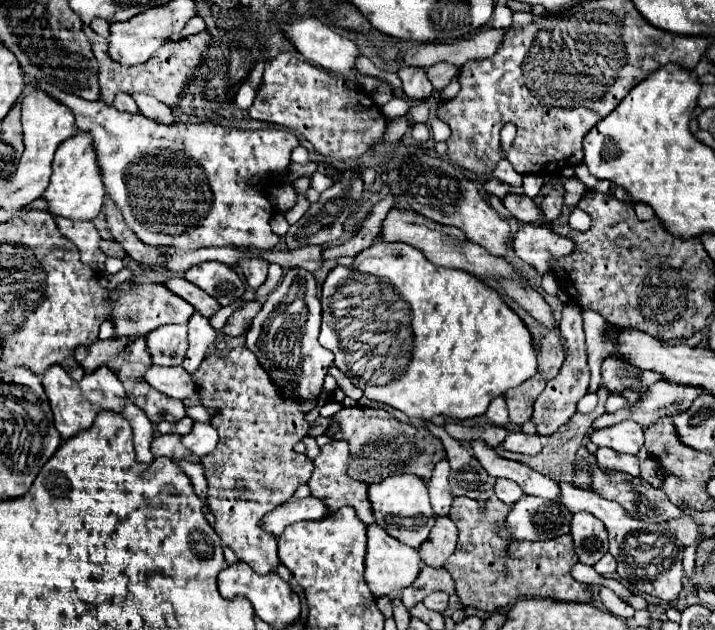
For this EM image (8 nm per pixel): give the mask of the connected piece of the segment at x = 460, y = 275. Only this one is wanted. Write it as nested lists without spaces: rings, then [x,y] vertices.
[[[375,242],[373,246],[369,246],[361,254],[357,254],[351,266],[335,266],[327,274],[327,278],[321,286],[321,306],[323,306],[323,324],[321,324],[319,342],[323,348],[327,348],[335,354],[333,366],[337,366],[357,388],[361,388],[369,400],[389,404],[391,408],[397,408],[407,416],[417,416],[421,420],[431,420],[437,414],[455,418],[455,420],[467,420],[473,416],[481,416],[487,412],[487,406],[493,398],[503,396],[511,388],[517,388],[521,382],[531,378],[533,372],[537,370],[537,350],[533,348],[529,330],[525,328],[521,318],[499,298],[499,294],[495,290],[487,288],[483,282],[479,282],[477,278],[473,278],[471,274],[467,274],[463,270],[435,268],[421,254],[421,250],[413,250],[413,246],[409,246],[409,244]]]

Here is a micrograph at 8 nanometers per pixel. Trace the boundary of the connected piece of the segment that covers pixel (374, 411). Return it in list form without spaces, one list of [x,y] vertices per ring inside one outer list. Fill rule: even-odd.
[[[341,408],[329,422],[329,426],[333,424],[337,424],[339,430],[335,434],[329,434],[329,438],[349,442],[349,476],[361,478],[361,482],[365,482],[367,486],[381,482],[393,474],[415,474],[427,484],[433,474],[433,466],[445,458],[441,440],[435,438],[429,430],[403,424],[389,412],[379,408]]]

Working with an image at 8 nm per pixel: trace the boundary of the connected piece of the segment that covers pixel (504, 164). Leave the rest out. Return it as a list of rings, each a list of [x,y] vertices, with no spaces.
[[[501,160],[501,162],[495,166],[493,176],[495,176],[497,180],[510,184],[514,187],[521,186],[523,181],[523,176],[521,176],[521,174],[517,174],[517,172],[513,170],[513,166],[511,166],[507,160]]]

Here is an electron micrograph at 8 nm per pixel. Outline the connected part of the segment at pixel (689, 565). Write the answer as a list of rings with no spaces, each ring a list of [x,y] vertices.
[[[695,542],[691,546],[685,546],[685,556],[683,556],[682,565],[685,578],[688,580],[691,579],[693,572],[695,572],[697,546],[699,546],[699,542]]]

